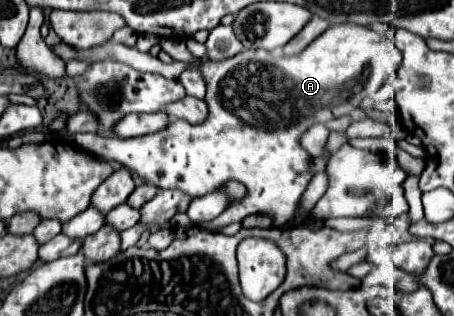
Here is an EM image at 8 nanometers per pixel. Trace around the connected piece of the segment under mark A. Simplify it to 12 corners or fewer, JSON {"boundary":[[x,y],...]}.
{"boundary":[[329,26],[297,56],[207,60],[209,116],[65,138],[191,198],[227,180],[279,228],[311,180],[299,136],[399,64],[393,38]]}

